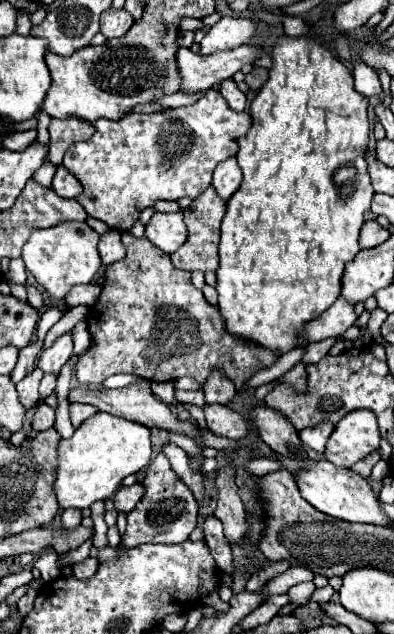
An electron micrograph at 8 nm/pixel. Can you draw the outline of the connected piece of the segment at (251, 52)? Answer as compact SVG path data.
M243 44L231 52L219 52L215 56L193 54L189 48L177 50L177 66L183 94L197 94L209 90L213 84L231 78L243 64L251 64L257 58L257 46Z

